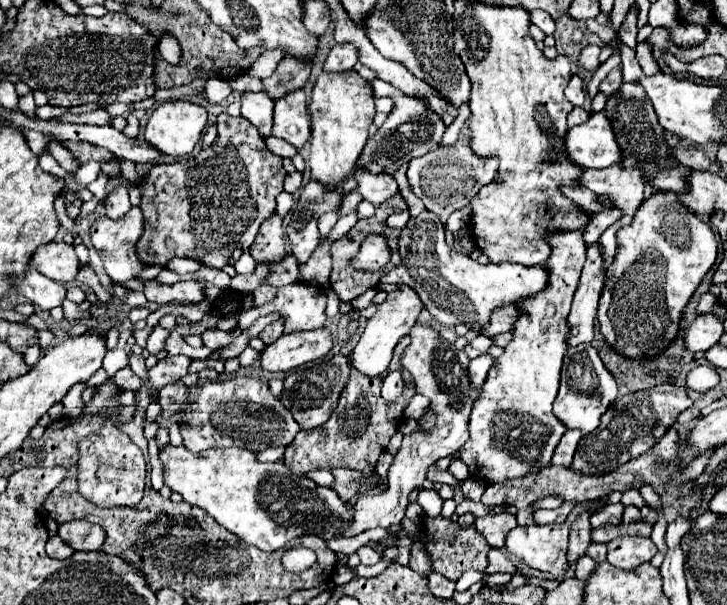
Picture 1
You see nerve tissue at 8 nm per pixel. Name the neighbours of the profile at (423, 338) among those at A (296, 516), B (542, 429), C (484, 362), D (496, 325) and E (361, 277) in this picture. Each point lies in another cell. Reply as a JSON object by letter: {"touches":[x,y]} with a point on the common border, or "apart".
{"A":{"touches":[342,529]},"B":{"touches":[468,421]},"C":{"touches":[468,378]},"D":"apart","E":"apart"}

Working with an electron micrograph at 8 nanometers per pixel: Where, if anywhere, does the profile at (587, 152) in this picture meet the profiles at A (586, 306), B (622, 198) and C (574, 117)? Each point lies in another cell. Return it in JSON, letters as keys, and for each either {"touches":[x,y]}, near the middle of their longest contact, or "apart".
{"A":"apart","B":{"touches":[601,168]},"C":{"touches":[580,123]}}

